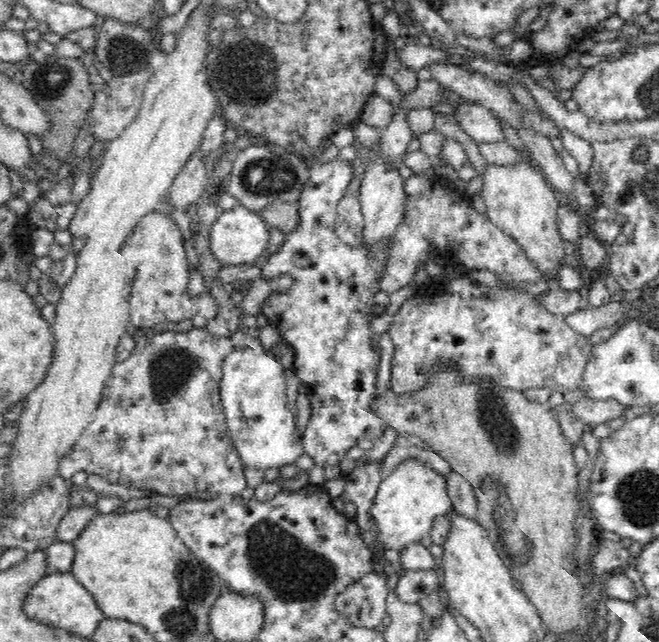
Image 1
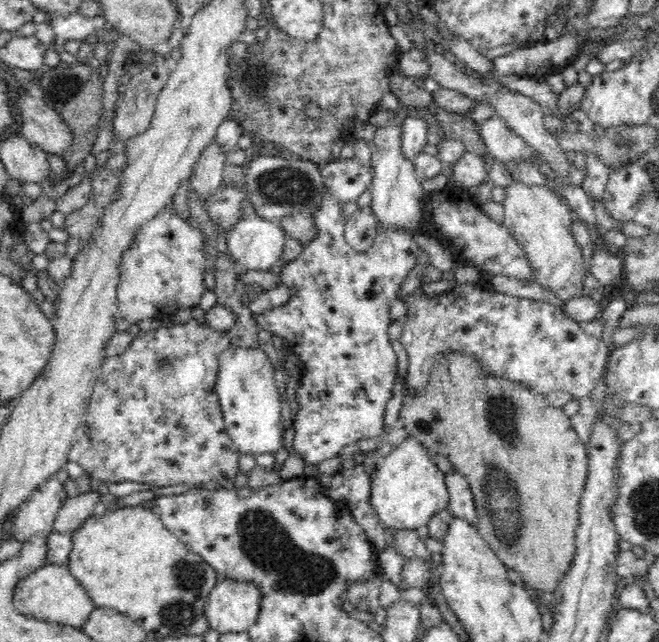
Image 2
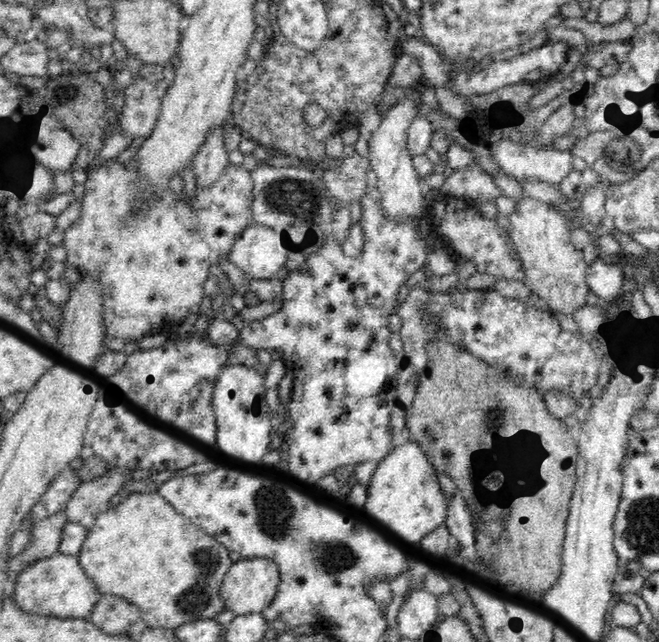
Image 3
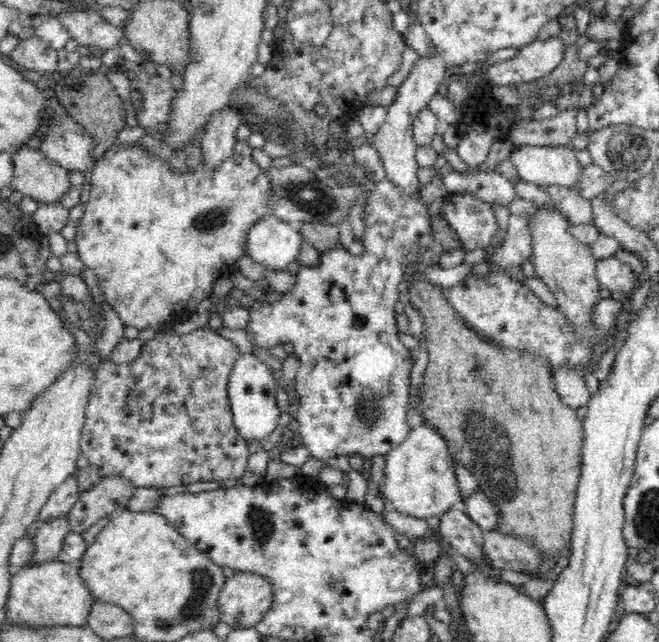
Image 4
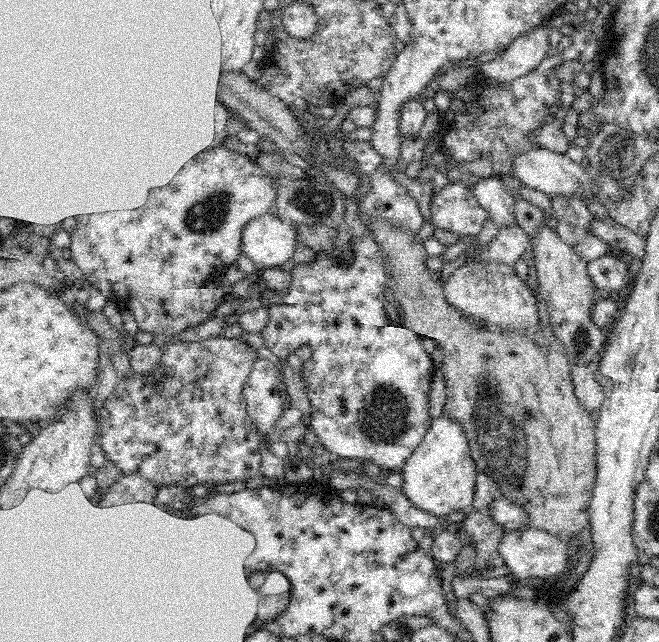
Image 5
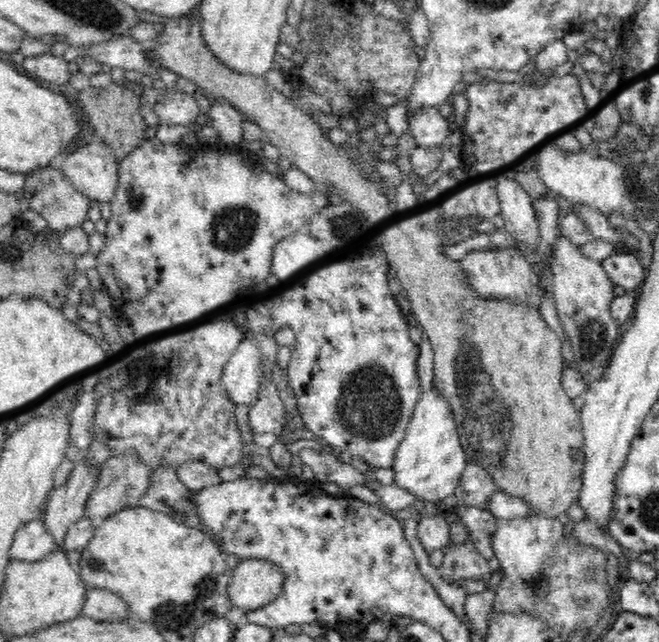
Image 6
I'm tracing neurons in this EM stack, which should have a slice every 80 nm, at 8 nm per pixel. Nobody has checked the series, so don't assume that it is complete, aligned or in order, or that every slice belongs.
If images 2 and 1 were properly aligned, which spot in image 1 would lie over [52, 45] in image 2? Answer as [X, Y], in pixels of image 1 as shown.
[42, 38]

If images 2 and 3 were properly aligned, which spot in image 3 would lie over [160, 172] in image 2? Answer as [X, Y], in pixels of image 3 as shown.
[155, 180]

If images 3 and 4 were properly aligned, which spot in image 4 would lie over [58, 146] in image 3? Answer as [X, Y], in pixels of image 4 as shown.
[63, 138]

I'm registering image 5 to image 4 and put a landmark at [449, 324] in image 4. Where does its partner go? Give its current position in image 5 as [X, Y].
[436, 321]

